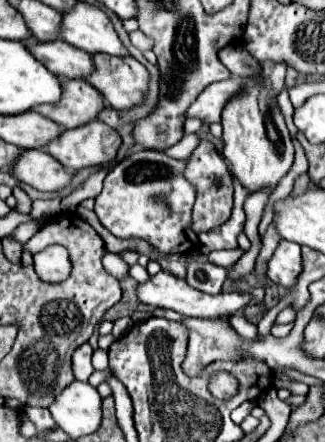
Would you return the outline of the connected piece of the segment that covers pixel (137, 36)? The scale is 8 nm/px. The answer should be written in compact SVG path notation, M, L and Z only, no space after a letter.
M136 30L136 32L132 32L130 34L130 40L132 40L132 44L138 48L138 50L150 50L152 48L152 40L148 40L140 30Z

